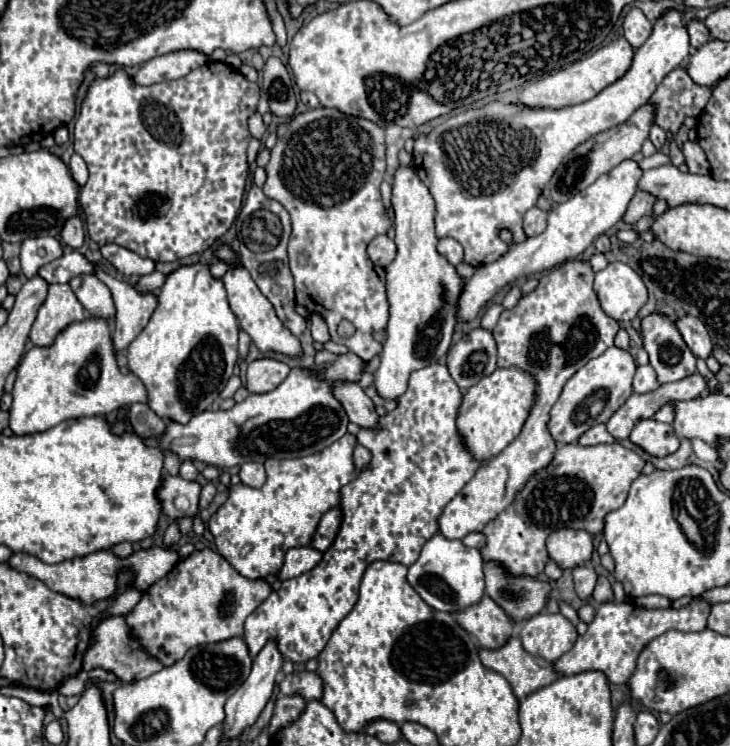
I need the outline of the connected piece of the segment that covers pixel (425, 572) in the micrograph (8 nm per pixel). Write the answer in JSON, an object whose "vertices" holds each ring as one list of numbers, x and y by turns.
{"vertices":[[438,533,424,543,418,561,408,567,408,583,432,609,456,613,480,603,484,597,486,583,482,567,484,561,478,549,466,547,462,541,448,541]]}

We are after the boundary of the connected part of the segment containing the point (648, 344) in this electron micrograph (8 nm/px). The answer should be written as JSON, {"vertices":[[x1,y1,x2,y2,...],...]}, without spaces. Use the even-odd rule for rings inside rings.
{"vertices":[[648,315,642,321,642,331,644,349,660,383,674,383,696,373,696,357,688,351,670,319,662,315]]}

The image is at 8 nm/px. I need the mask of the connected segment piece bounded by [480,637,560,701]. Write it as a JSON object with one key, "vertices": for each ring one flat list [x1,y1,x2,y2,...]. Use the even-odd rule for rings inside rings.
{"vertices":[[518,637,508,639,508,643,496,651,482,649,480,659,488,669,506,677,520,701,560,677,550,661,526,653]]}

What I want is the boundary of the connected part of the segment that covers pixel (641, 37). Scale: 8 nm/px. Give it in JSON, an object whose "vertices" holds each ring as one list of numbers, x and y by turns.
{"vertices":[[632,9,624,19,624,37,626,37,626,41,634,49,638,49,650,37,650,33,652,33,652,23,644,17,644,13,640,9]]}

